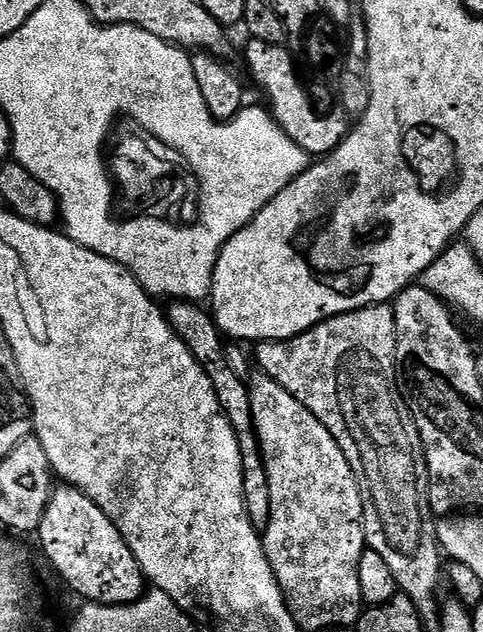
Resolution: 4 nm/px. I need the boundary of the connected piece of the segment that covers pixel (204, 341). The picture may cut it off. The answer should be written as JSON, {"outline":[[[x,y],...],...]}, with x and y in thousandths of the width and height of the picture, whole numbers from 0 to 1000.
{"outline":[[[364,475],[350,484],[356,486],[346,486],[344,491],[348,511],[356,516],[358,525],[393,551],[402,570],[410,570],[410,576],[427,589],[427,595],[451,627],[455,642],[464,647],[464,655],[484,677],[484,690],[493,690],[493,709],[501,715],[501,741],[505,742],[501,778],[505,780],[509,810],[518,816],[518,829],[526,829],[526,835],[542,842],[559,823],[559,759],[551,753],[551,741],[538,720],[538,704],[530,695],[530,679],[518,649],[513,604],[497,598],[493,589],[484,589],[484,582],[476,582],[476,578],[470,576],[464,554],[466,536],[447,516],[447,505],[420,483]]]}

